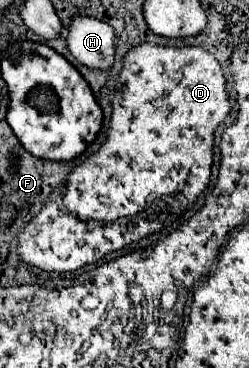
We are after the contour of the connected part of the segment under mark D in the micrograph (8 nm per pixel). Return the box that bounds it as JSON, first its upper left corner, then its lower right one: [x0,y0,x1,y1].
[18,44,232,272]

